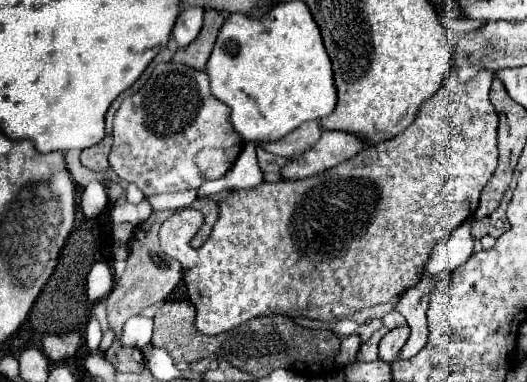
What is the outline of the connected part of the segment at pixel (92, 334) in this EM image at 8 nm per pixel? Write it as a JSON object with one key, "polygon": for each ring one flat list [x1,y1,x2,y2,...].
{"polygon":[[91,316,89,326,87,326,87,330,85,330,85,344,87,344,87,348,89,348,91,352,95,352,95,350,99,348,101,334,103,334,103,332,101,332,101,326,99,326,97,318,95,318,95,316]]}

